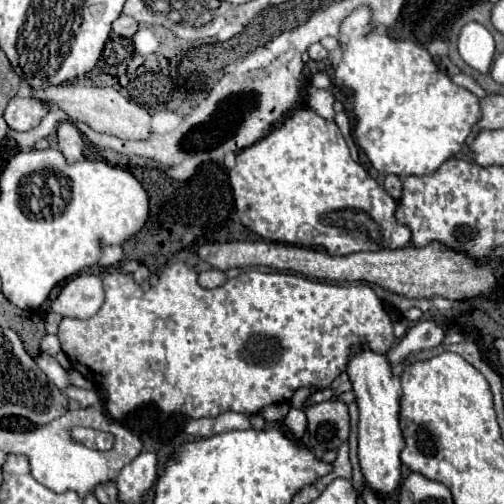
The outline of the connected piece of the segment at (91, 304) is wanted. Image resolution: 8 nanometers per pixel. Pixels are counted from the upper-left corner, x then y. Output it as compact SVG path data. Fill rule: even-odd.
M76 275L64 285L58 299L52 303L52 311L62 317L90 319L98 313L102 303L102 279L98 275Z

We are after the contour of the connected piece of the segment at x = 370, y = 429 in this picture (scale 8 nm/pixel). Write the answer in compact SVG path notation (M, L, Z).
M358 351L352 355L348 365L348 375L352 379L352 389L356 393L356 403L360 409L358 423L358 461L366 481L366 487L374 491L382 501L392 497L400 487L400 451L404 449L402 429L400 429L400 379L392 375L384 355L372 351Z

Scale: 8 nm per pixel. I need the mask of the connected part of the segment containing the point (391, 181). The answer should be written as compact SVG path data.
M388 175L384 179L384 189L388 191L388 195L392 195L392 199L398 201L400 195L402 195L402 181L396 175Z

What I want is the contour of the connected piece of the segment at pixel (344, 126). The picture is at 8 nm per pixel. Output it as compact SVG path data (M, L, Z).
M345 112L336 113L334 119L336 125L340 127L340 133L344 135L344 139L350 150L351 158L358 162L359 161L359 147L356 145L352 135L352 122L350 116Z

